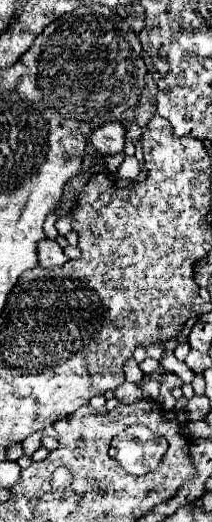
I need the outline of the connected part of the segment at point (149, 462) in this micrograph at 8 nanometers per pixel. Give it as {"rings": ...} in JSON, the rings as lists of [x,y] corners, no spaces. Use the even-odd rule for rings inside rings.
{"rings":[[[130,426],[112,438],[110,456],[130,474],[146,474],[158,468],[168,442],[150,428]]]}

